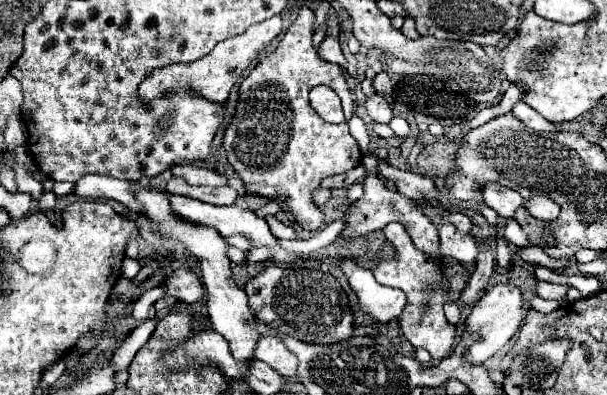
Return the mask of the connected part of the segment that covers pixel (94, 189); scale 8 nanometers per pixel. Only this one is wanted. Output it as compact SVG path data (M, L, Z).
M85 175L79 181L75 181L73 193L85 199L113 199L123 203L131 211L141 213L141 205L137 205L137 199L129 187L129 181L101 177L101 175Z

